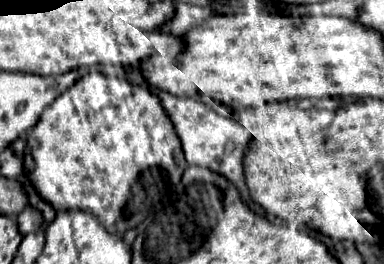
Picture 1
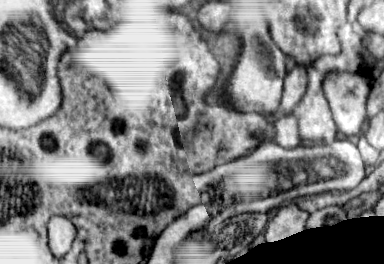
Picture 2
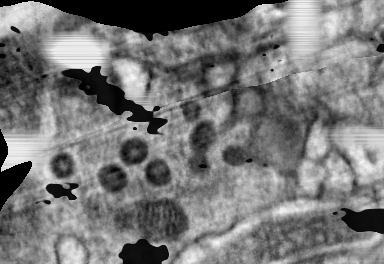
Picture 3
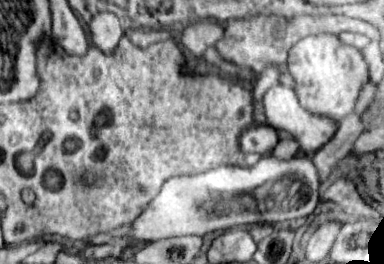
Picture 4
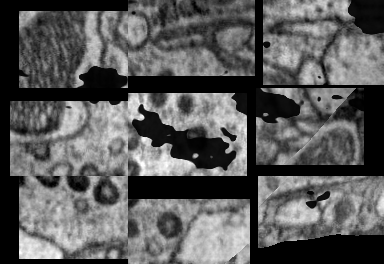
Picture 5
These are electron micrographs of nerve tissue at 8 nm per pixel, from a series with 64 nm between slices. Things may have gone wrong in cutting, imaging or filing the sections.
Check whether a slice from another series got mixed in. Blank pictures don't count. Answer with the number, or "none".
1

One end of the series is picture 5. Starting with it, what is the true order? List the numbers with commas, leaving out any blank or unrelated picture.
5, 4, 3, 2

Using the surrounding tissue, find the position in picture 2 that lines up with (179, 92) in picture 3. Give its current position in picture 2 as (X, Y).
(182, 29)

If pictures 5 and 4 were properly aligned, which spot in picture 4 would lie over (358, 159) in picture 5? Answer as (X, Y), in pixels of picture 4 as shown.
(318, 193)

